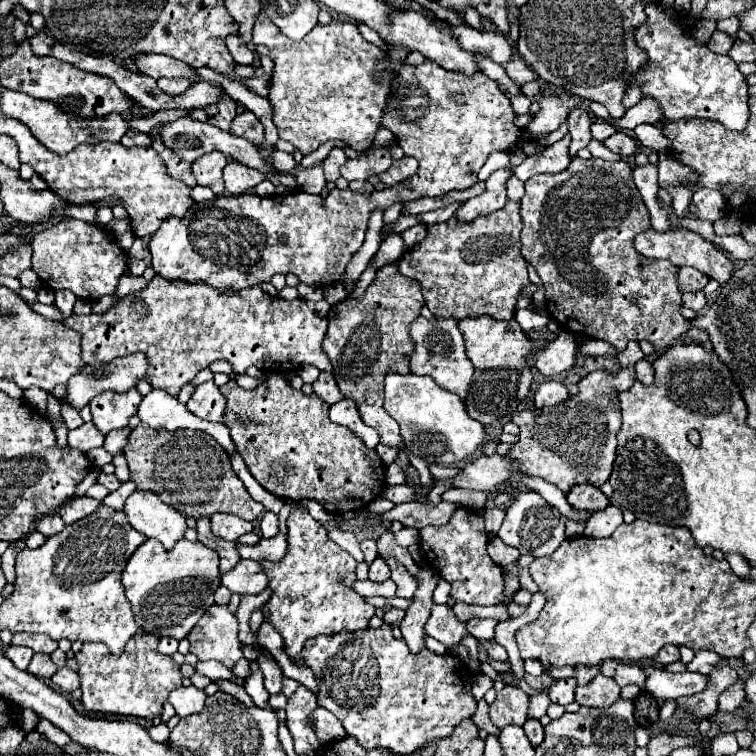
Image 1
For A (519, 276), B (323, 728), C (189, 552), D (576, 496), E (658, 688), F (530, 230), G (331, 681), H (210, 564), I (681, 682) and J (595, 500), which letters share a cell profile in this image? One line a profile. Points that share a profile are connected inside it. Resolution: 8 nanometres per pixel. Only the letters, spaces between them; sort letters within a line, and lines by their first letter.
A
B
C H
D J
E I
F
G

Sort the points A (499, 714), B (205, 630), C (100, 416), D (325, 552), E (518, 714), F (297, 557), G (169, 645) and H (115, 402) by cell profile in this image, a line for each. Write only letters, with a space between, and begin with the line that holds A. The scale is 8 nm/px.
A E
B
C H
D F
G

